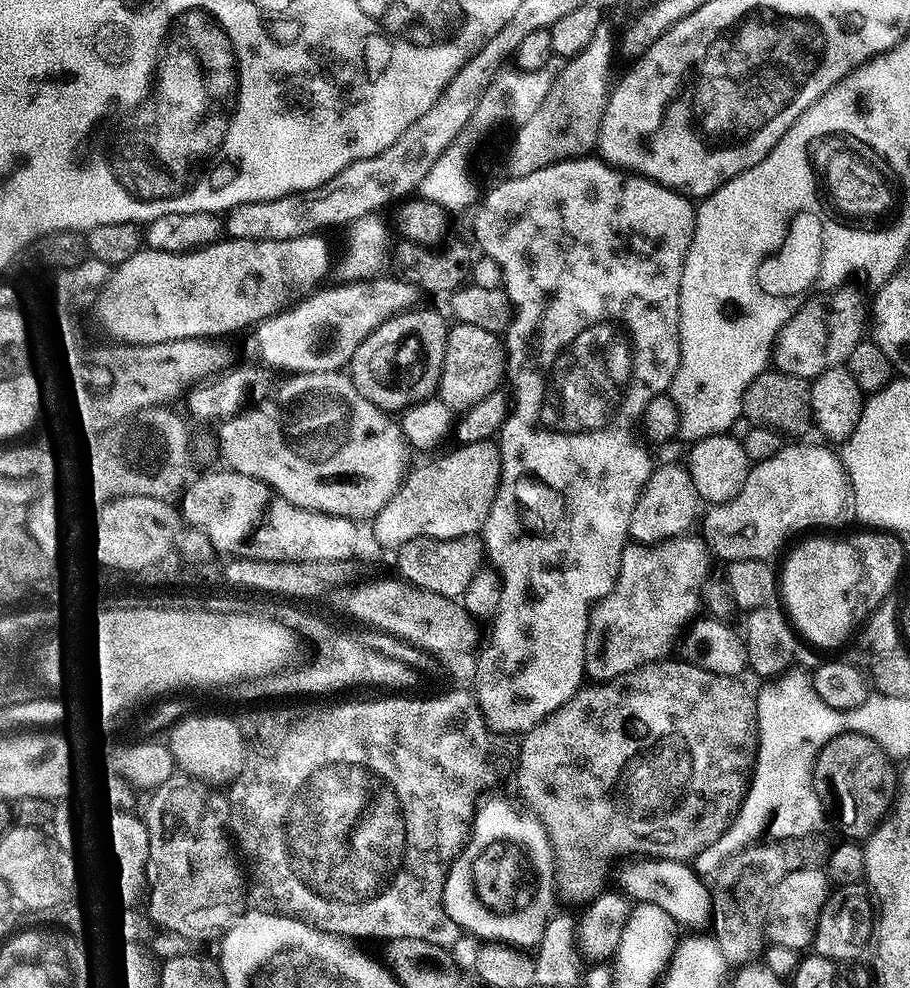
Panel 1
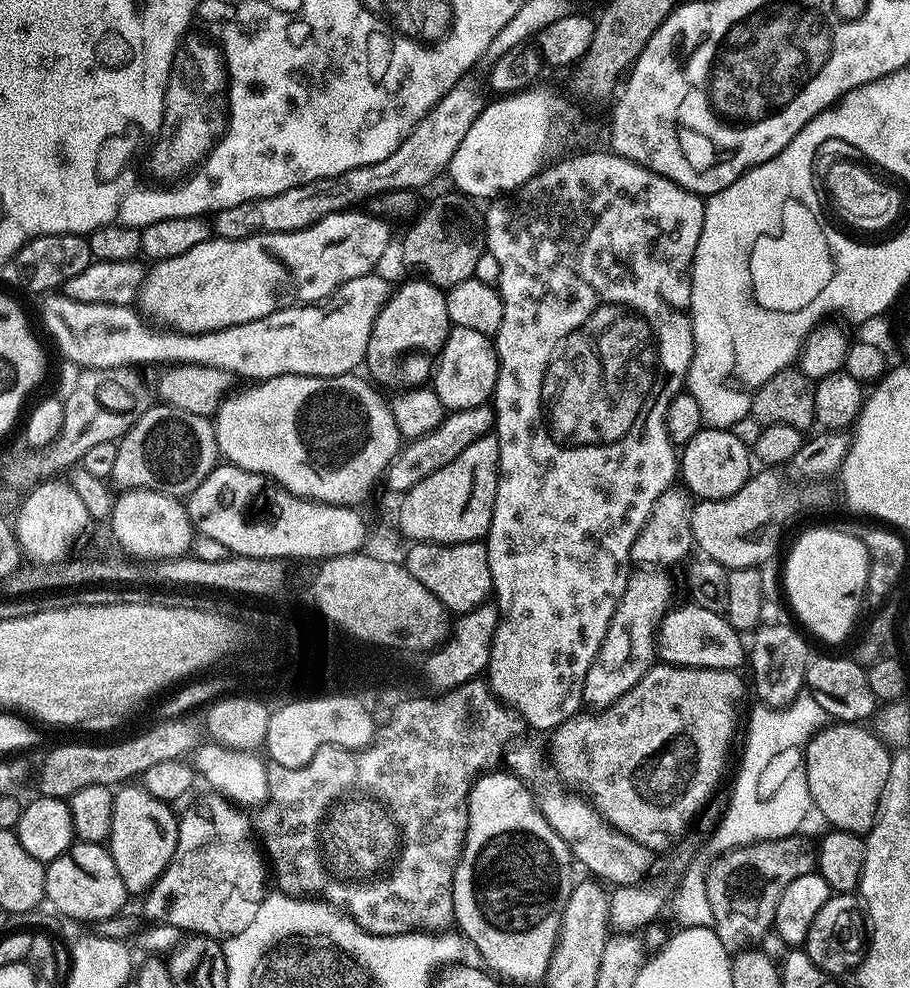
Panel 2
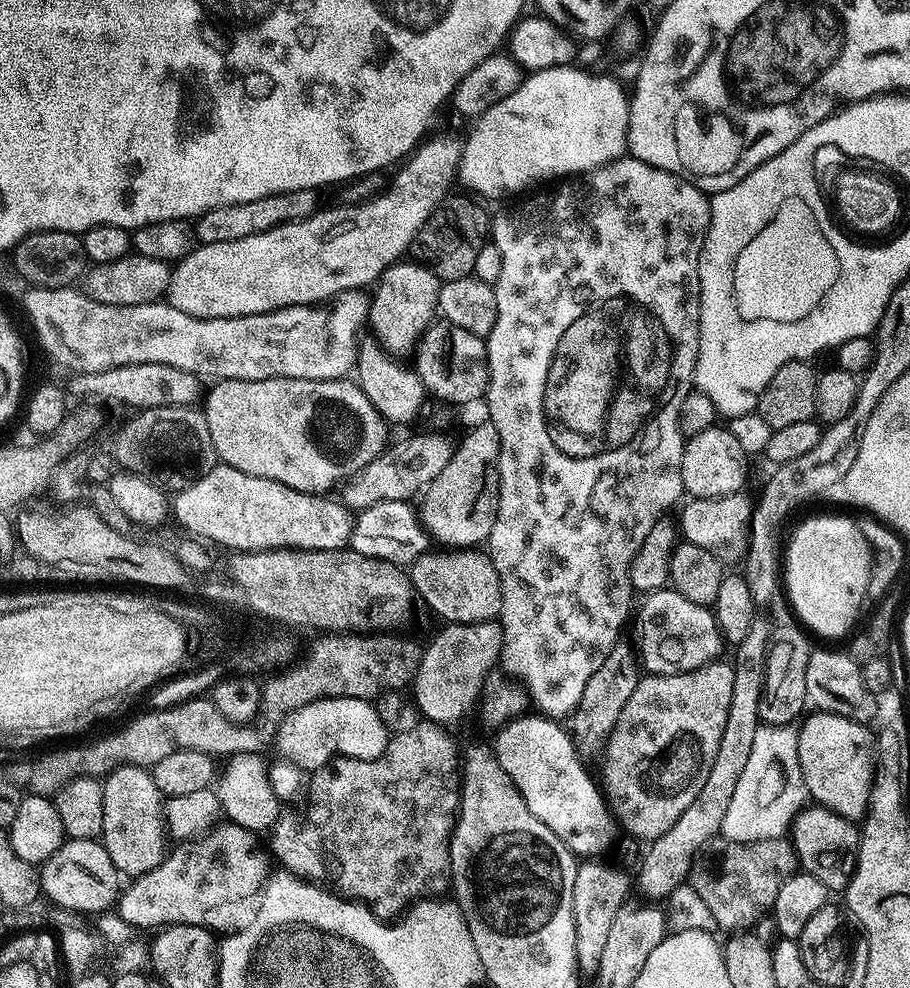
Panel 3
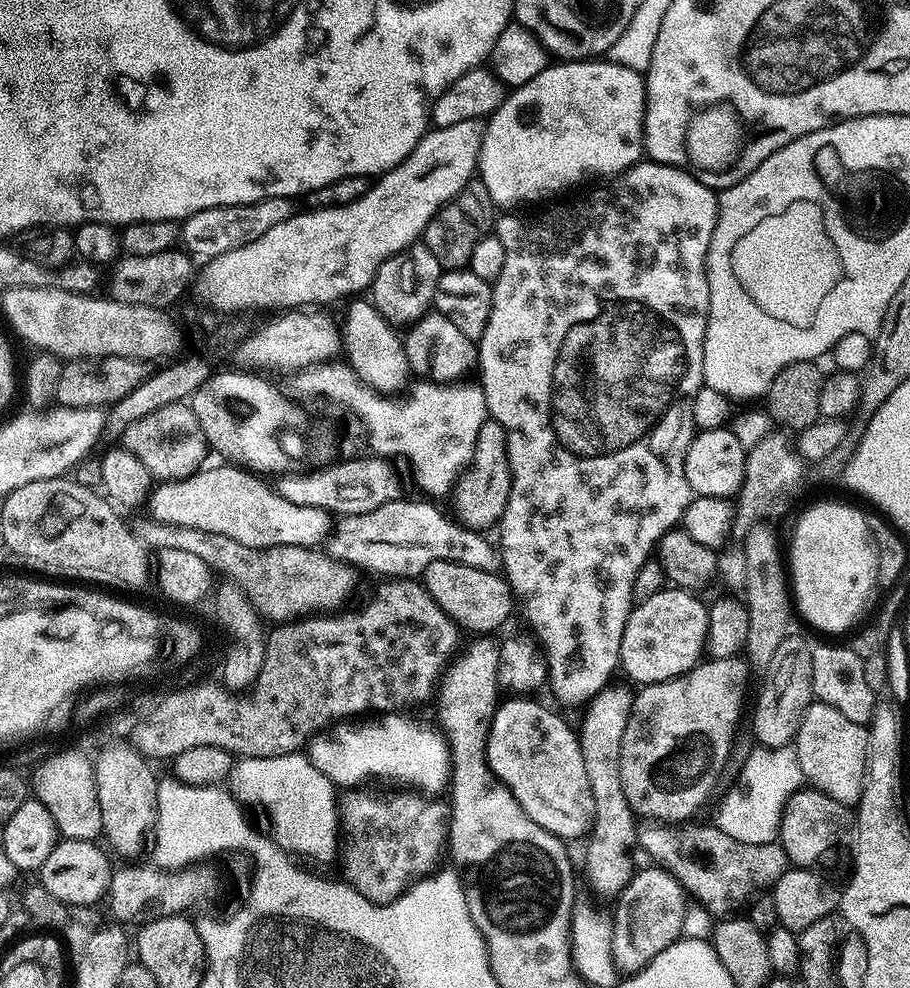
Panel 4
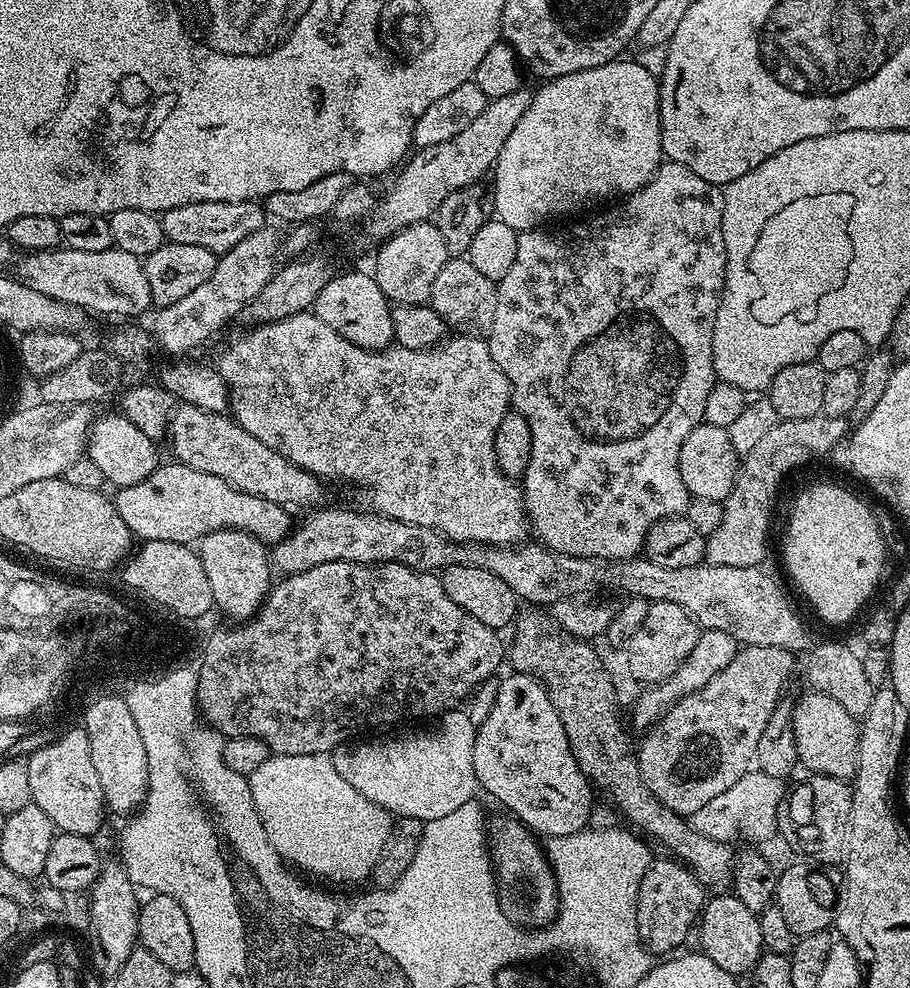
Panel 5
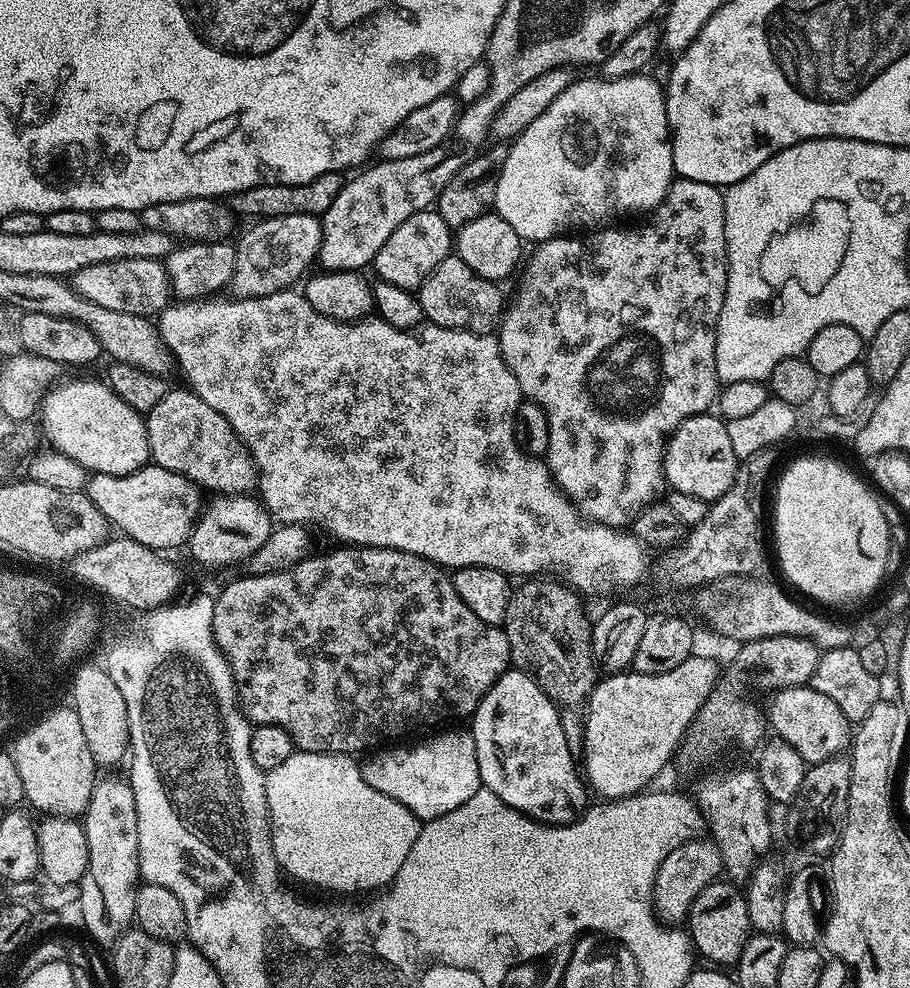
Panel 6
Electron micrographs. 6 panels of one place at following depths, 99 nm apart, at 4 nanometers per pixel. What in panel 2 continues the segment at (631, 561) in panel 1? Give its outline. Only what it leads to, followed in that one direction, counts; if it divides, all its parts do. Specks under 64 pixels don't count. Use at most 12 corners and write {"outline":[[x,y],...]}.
{"outline":[[629,575],[583,703],[611,707],[657,663],[667,575]]}

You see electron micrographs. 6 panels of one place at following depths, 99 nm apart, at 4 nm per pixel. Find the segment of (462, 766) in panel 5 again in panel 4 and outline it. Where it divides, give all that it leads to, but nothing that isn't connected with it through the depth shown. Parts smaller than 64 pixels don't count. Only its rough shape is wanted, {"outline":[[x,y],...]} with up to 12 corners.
{"outline":[[385,713],[341,722],[309,760],[340,788],[380,778],[426,796],[452,775],[441,729]]}

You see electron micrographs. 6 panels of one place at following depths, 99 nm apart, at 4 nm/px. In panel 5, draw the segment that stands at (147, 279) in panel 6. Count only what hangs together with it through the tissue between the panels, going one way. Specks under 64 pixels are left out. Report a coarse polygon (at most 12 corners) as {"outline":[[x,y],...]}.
{"outline":[[114,246],[30,252],[15,279],[85,313],[153,307],[143,259]]}

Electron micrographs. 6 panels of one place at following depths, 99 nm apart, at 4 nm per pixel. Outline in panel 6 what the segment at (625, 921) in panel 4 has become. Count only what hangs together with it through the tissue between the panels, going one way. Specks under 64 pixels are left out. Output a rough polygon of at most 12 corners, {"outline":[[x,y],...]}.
{"outline":[[711,839],[670,850],[658,866],[652,906],[683,925],[694,898],[723,871]]}

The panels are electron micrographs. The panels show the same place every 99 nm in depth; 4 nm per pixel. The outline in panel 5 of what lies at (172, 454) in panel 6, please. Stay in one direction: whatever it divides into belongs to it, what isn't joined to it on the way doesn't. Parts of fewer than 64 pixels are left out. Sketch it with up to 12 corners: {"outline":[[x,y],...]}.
{"outline":[[181,403],[166,440],[179,463],[289,509],[321,503],[321,477]]}

